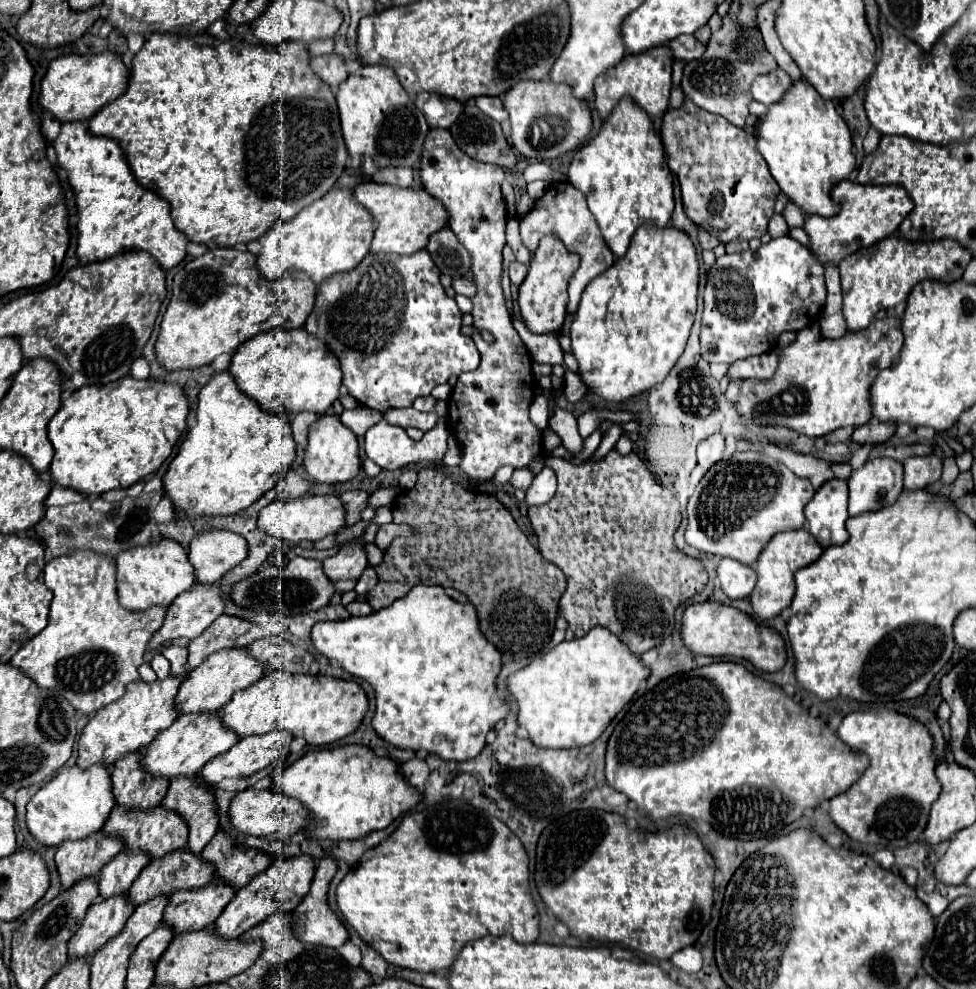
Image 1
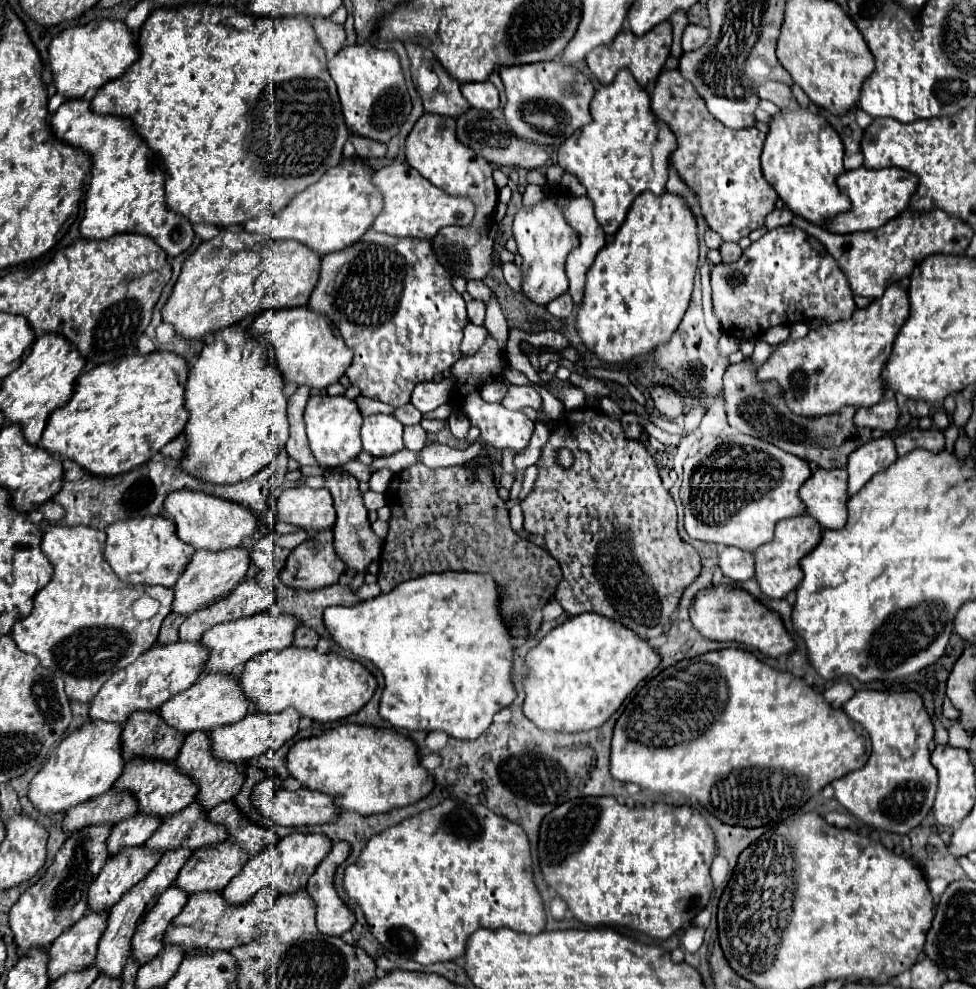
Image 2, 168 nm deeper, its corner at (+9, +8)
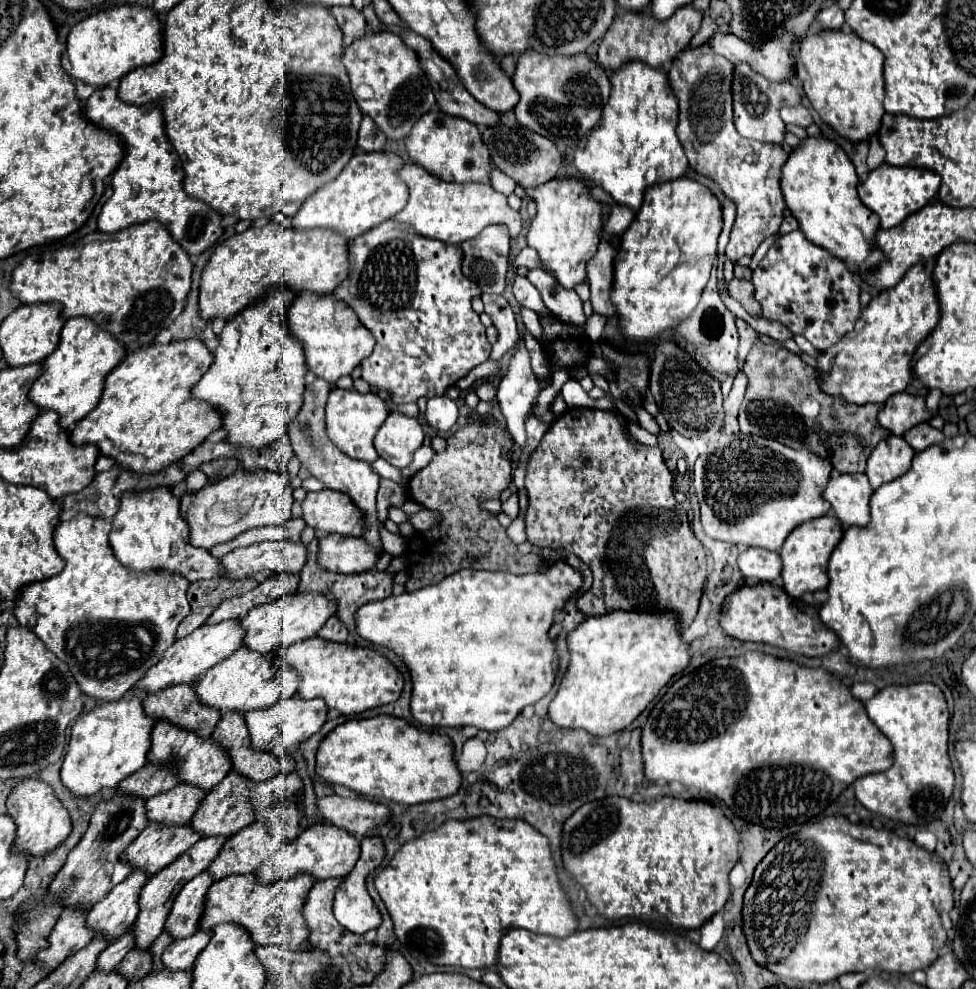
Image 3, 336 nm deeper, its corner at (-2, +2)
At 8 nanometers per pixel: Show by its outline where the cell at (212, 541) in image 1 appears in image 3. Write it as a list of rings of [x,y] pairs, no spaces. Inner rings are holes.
[[[235,470],[229,478],[217,484],[207,484],[197,494],[183,494],[181,512],[189,522],[189,544],[197,548],[211,548],[221,542],[229,542],[237,534],[265,526],[283,524],[291,518],[292,502],[289,501],[289,474],[271,470]]]

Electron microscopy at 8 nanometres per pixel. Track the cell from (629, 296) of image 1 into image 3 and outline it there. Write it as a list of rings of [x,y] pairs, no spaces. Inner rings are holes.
[[[681,176],[673,182],[649,186],[649,190],[645,190],[643,206],[639,208],[635,220],[621,236],[621,248],[615,258],[615,282],[611,300],[617,306],[621,318],[619,328],[627,338],[633,340],[657,338],[659,334],[677,328],[679,322],[691,316],[709,280],[709,272],[717,256],[717,238],[721,230],[723,230],[721,202],[707,186]]]

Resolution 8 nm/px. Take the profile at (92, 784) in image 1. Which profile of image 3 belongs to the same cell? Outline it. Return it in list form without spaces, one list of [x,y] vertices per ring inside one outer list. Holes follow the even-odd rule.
[[[125,696],[117,702],[97,702],[97,706],[81,714],[71,728],[71,740],[61,768],[63,784],[79,798],[115,788],[123,778],[145,766],[153,726],[153,718],[141,710],[141,698],[137,696]]]

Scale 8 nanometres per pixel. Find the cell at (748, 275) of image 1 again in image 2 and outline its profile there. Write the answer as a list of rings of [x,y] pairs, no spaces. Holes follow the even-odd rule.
[[[792,224],[768,230],[758,242],[750,244],[744,250],[742,260],[738,264],[720,262],[712,268],[710,276],[712,276],[712,312],[718,318],[724,332],[738,340],[750,340],[750,338],[758,340],[772,326],[778,326],[778,324],[790,326],[794,322],[804,320],[802,306],[806,296],[810,300],[810,320],[822,318],[822,316],[826,316],[828,322],[846,320],[852,316],[856,308],[850,286],[846,284],[844,274],[834,262],[834,258],[826,252],[826,248],[822,248],[822,244],[818,244],[818,240],[814,240],[804,230]]]

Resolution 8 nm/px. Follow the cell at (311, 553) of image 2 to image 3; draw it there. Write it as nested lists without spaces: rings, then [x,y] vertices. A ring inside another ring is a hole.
[[[327,534],[319,540],[319,564],[325,570],[337,570],[343,574],[355,574],[371,570],[383,550],[365,546],[365,538]]]

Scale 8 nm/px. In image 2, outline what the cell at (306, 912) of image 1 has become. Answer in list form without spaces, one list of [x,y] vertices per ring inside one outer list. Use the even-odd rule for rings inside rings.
[[[336,842],[308,880],[308,894],[316,904],[316,926],[328,936],[342,936],[354,924],[354,914],[344,906],[334,890],[334,870],[346,860],[348,842]]]

